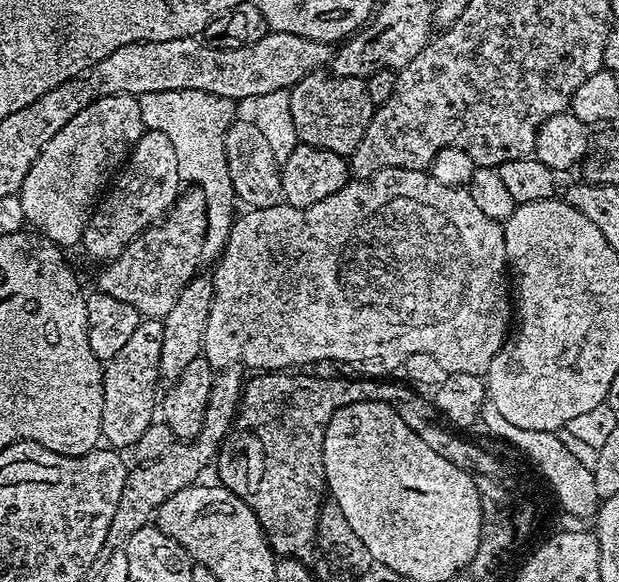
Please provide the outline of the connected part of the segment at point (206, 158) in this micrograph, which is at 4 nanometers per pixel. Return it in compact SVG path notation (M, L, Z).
M162 90L139 97L145 129L166 134L178 154L178 170L185 181L196 179L208 207L208 229L204 235L205 257L215 257L232 233L232 221L238 212L236 191L230 182L226 162L226 130L231 126L233 101L206 94L206 90Z

